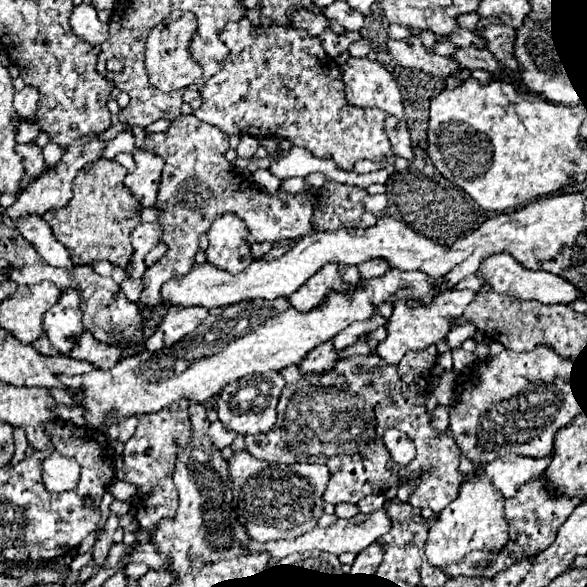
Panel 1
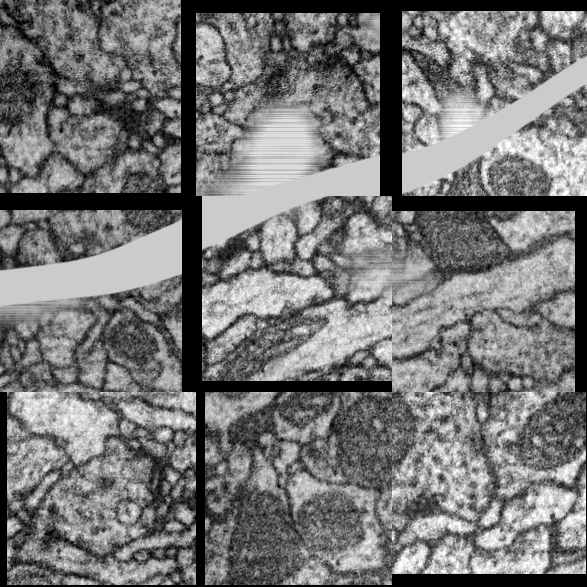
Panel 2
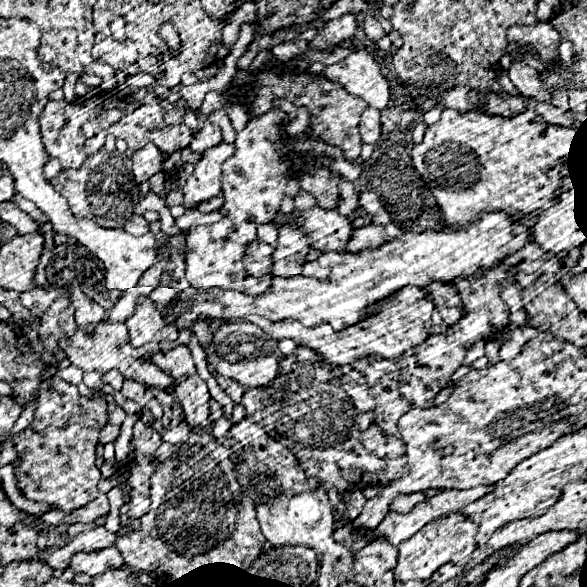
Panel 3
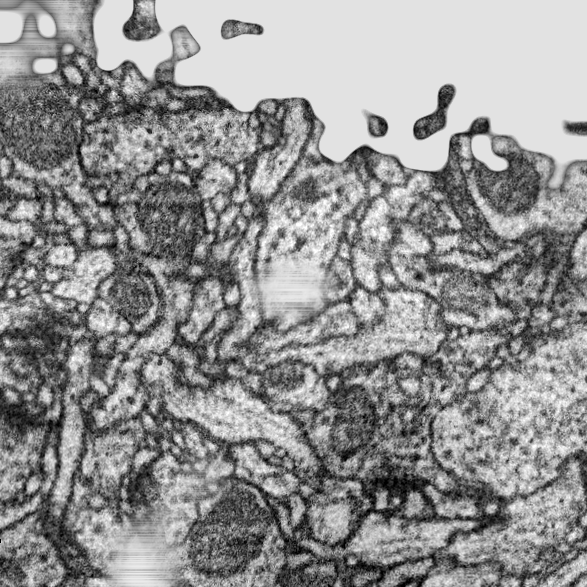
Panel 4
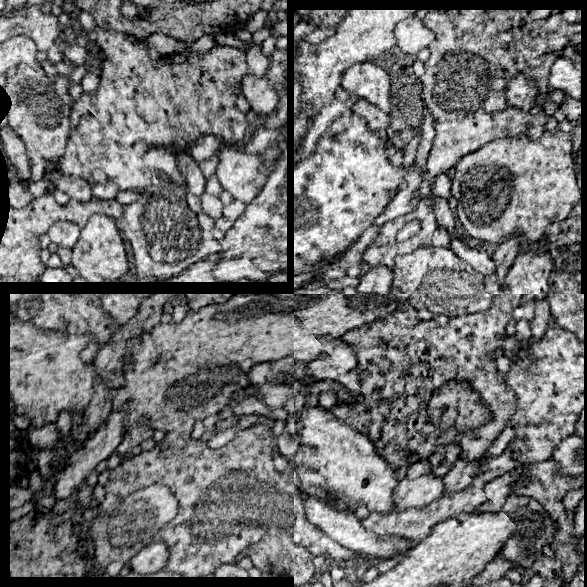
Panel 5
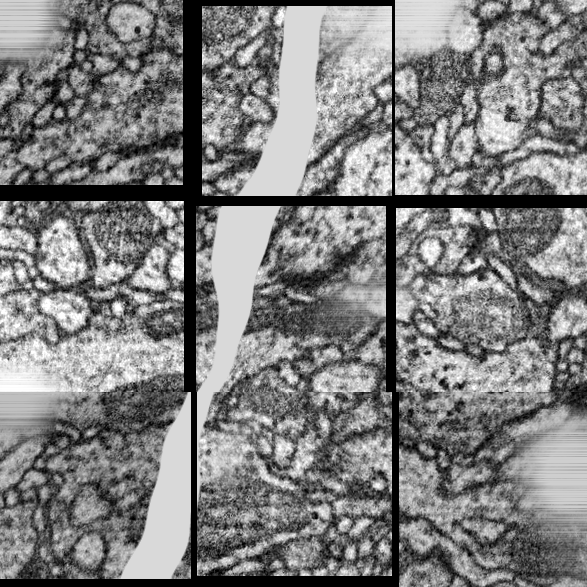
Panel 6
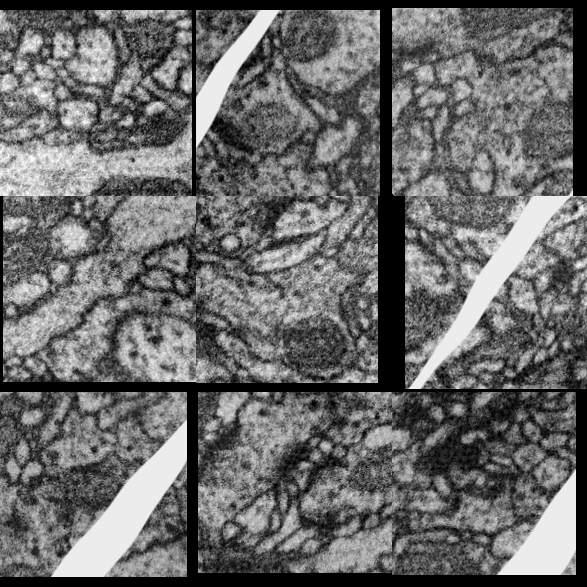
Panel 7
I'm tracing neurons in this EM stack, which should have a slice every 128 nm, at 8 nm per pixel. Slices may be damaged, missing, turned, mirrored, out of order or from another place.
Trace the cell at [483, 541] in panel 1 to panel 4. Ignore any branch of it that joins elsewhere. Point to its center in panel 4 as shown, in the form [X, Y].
[449, 580]

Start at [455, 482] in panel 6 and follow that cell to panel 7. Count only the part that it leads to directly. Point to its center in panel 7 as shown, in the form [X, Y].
[274, 260]

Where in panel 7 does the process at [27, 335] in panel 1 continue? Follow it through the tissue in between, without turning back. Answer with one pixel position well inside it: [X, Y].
[96, 62]

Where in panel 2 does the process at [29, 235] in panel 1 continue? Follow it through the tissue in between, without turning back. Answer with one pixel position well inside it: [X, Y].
[92, 358]

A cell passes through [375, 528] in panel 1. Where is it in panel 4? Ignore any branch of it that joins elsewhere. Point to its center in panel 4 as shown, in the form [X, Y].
[445, 507]

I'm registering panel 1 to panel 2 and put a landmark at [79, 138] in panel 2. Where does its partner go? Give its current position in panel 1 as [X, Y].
[67, 163]

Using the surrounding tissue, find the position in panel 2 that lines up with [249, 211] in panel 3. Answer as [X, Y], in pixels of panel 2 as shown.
[334, 239]

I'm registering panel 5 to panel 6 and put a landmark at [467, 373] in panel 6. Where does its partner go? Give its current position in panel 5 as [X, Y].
[437, 340]

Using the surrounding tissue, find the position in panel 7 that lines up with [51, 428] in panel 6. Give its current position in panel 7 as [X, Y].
[436, 47]

